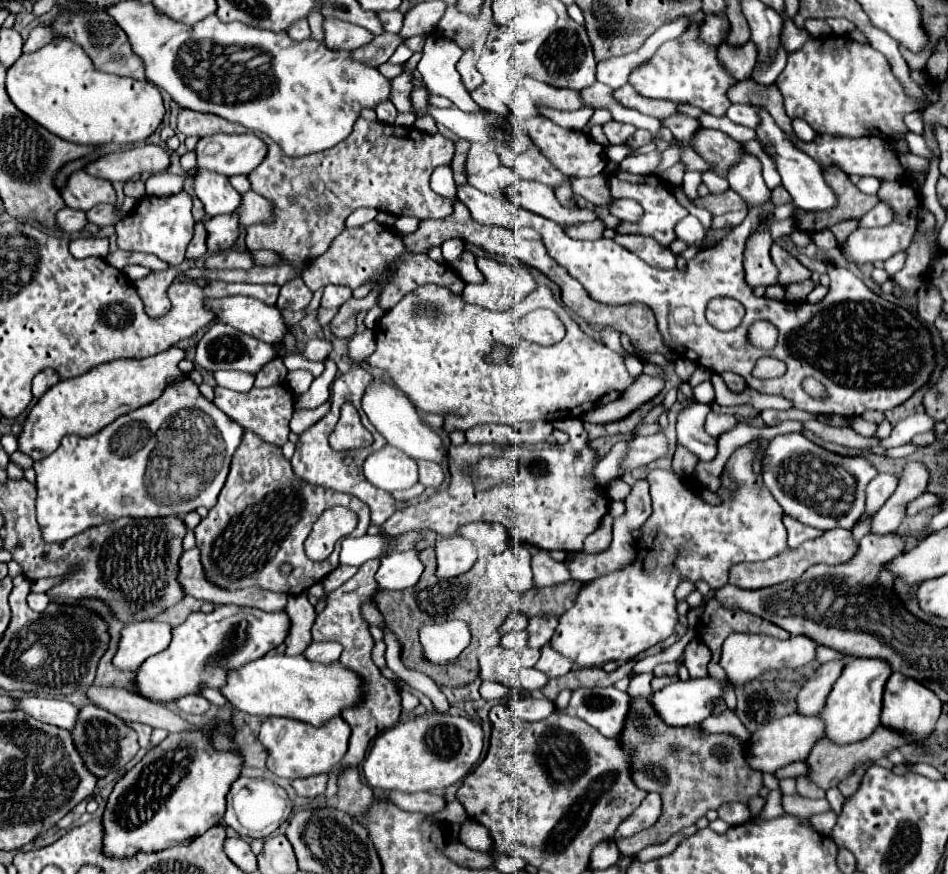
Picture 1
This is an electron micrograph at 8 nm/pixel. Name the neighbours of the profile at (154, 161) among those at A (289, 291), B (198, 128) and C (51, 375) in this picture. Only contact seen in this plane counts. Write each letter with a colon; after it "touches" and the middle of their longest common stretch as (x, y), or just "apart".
A: apart
B: apart
C: apart

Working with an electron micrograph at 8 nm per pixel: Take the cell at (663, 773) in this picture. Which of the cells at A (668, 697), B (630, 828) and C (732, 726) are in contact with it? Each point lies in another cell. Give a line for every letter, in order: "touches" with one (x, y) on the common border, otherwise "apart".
A: touches (665, 721)
B: touches (655, 822)
C: touches (722, 732)

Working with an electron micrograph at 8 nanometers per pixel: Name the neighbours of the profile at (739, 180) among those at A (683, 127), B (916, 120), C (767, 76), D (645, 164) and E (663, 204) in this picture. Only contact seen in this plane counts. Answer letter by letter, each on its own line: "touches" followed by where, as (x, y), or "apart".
A: apart
B: apart
C: apart
D: apart
E: apart

